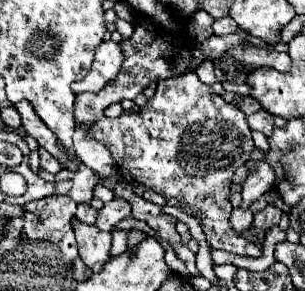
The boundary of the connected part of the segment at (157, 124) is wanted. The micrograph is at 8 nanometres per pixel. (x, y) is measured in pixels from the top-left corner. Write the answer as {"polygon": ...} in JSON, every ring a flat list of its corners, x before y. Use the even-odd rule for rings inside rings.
{"polygon":[[195,71,157,83,155,97,143,109,117,119,103,117,91,125,91,135,109,147,121,171,127,169,135,181,163,197,179,199,193,217,201,217,207,243,213,249,261,257,259,245,251,245,229,227,231,177,237,167,247,163,255,147,247,117,237,105,227,103,201,83]]}

